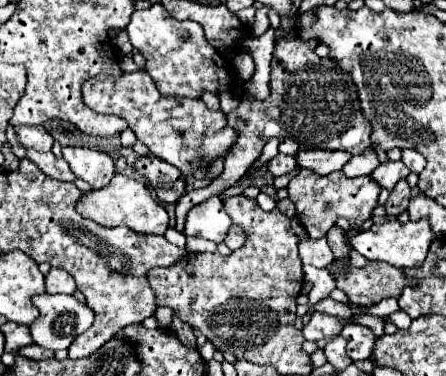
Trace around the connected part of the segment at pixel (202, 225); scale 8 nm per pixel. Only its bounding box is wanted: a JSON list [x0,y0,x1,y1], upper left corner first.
[185,197,231,243]

